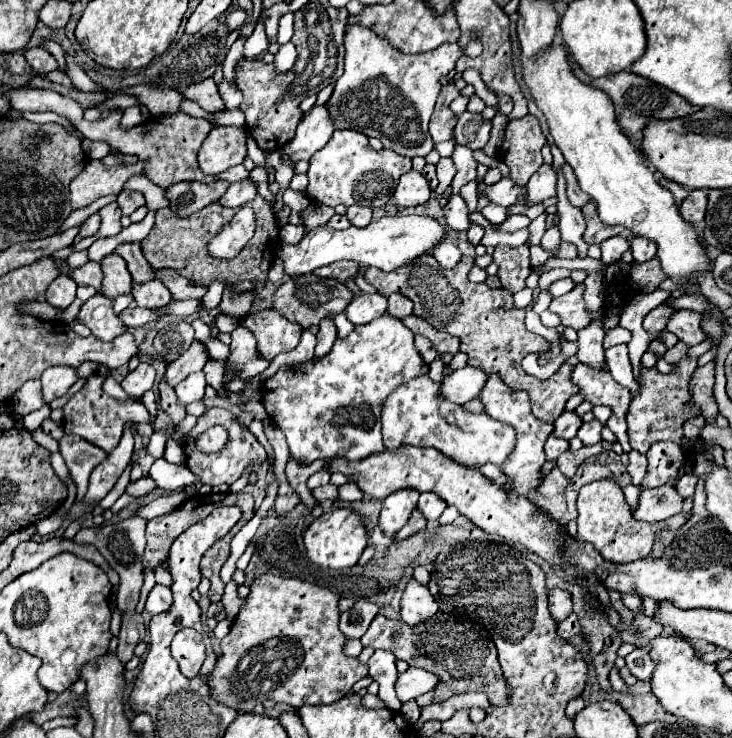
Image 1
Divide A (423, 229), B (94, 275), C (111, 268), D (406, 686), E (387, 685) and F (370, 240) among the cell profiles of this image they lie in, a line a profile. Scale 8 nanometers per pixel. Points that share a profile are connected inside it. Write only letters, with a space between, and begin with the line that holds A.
A F
B
C
D
E

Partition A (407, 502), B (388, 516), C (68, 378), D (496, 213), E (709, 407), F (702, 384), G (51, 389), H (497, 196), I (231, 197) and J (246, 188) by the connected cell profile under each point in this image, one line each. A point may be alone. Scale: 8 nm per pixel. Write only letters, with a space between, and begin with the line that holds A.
A B
C G
D
E F
H
I J

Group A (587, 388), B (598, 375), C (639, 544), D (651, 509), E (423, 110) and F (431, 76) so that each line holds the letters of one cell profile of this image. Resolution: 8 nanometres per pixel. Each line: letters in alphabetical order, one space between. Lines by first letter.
A B
C
D
E F

